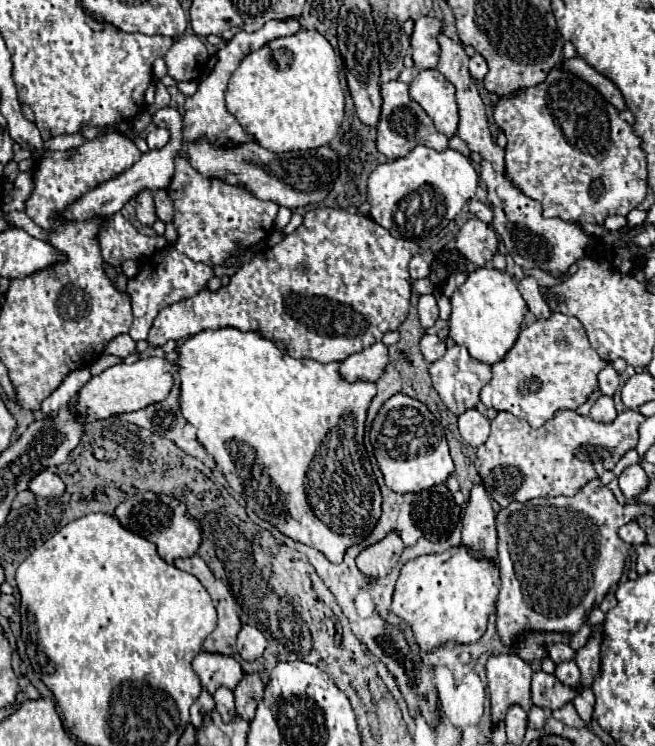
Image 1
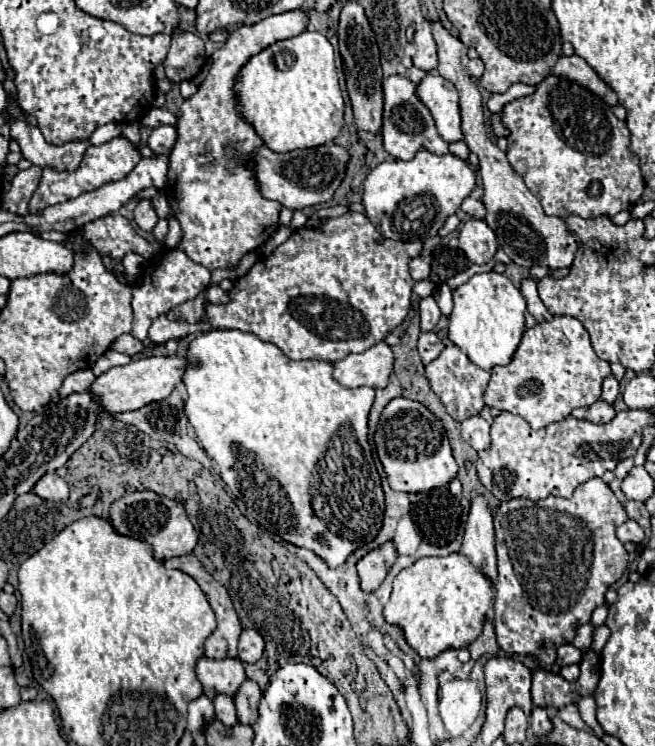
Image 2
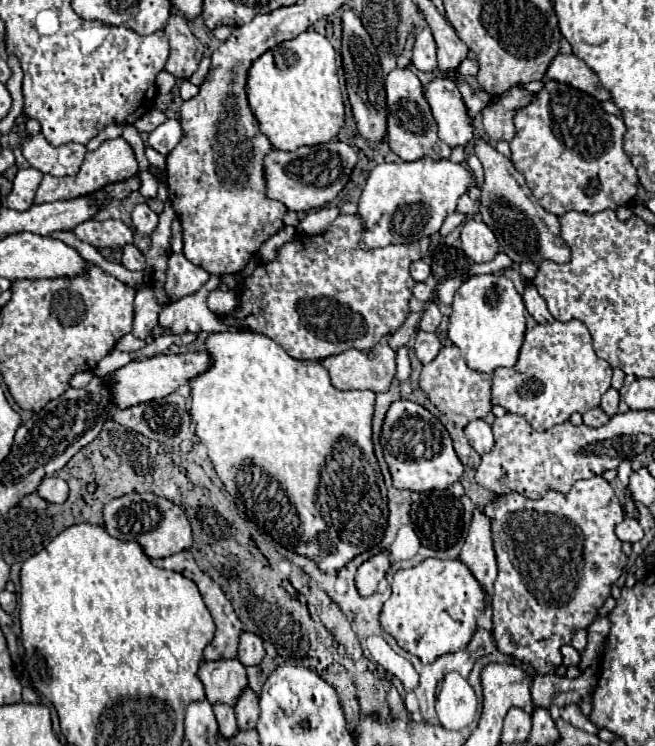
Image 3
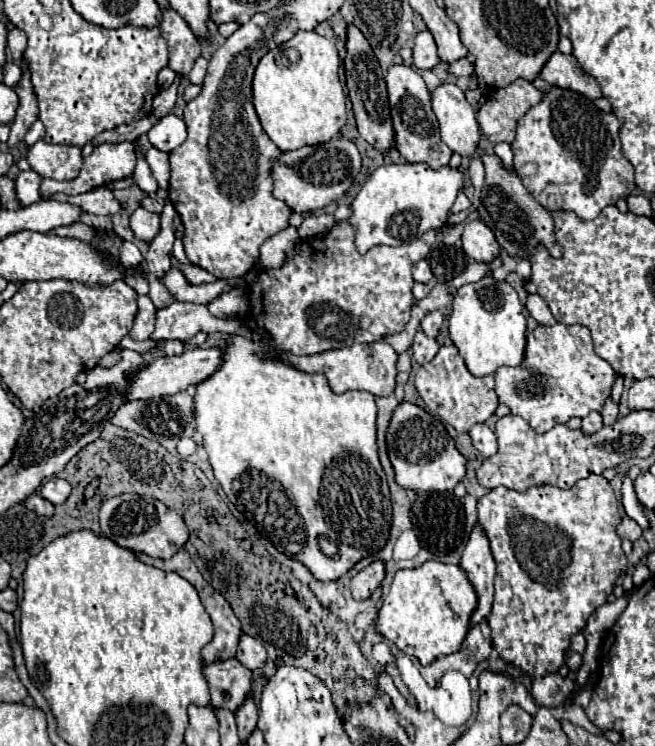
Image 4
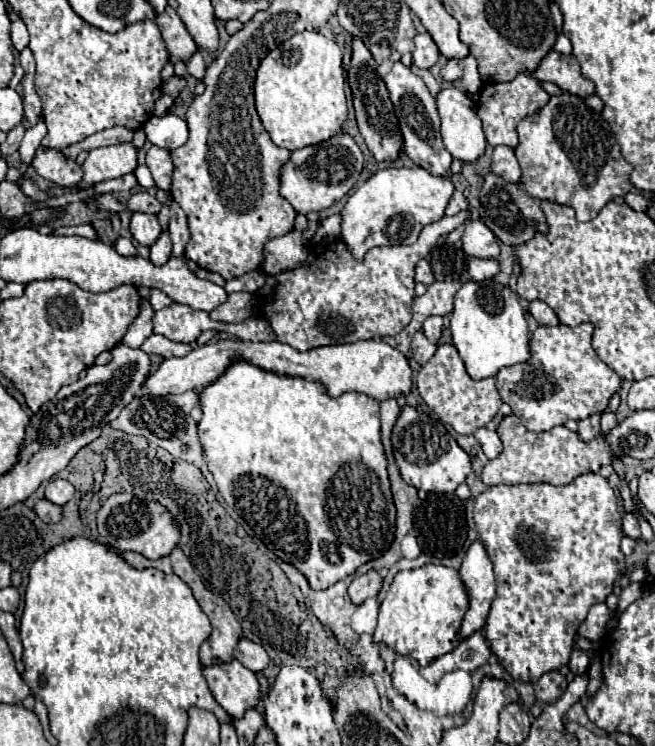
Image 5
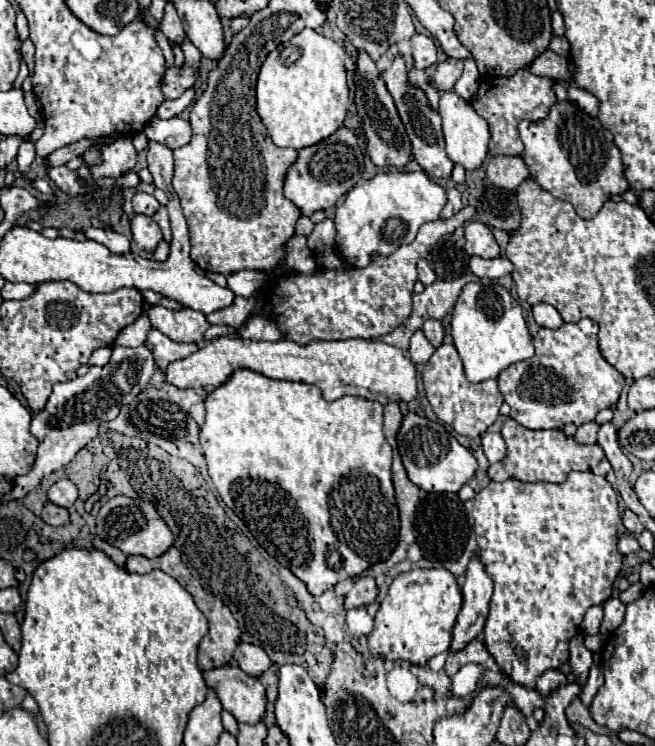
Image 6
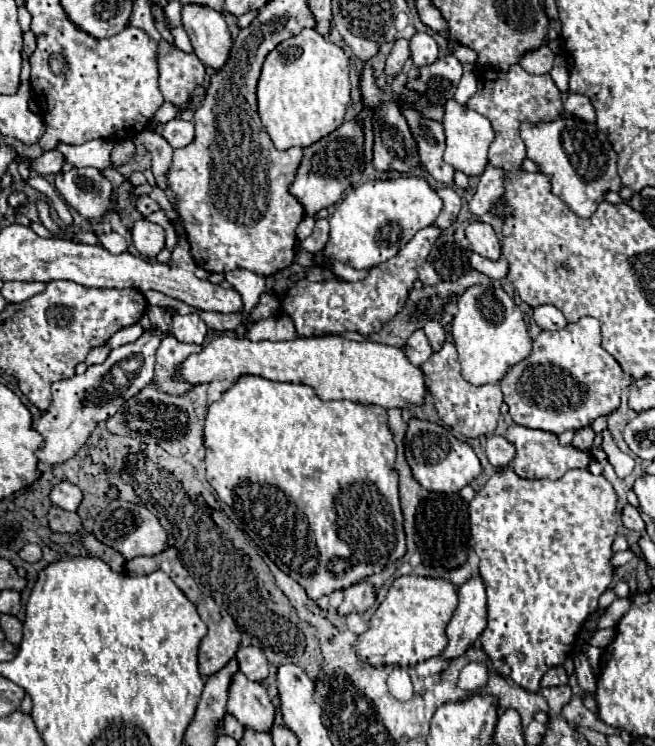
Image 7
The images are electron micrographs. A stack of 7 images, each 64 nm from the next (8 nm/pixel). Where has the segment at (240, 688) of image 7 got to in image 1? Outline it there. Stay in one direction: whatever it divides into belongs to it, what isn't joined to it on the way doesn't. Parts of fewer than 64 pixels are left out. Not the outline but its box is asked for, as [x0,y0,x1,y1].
[192,652,244,694]

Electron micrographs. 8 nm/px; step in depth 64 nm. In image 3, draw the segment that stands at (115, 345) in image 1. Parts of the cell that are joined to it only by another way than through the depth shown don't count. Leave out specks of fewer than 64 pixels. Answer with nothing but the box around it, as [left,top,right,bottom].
[116,334,146,352]

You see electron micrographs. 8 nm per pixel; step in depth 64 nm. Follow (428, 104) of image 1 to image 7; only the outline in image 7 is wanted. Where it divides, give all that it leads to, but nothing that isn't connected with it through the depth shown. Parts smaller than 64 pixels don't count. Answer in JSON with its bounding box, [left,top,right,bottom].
[444,100,494,176]

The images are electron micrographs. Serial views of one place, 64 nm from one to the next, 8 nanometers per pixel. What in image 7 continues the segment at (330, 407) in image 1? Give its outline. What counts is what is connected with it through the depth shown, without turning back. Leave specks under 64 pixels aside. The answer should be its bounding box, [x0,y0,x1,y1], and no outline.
[204,376,406,600]

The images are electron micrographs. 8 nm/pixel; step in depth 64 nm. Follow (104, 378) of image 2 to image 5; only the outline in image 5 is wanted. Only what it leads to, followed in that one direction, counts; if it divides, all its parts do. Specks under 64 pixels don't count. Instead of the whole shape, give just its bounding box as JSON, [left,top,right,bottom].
[146,340,412,402]

